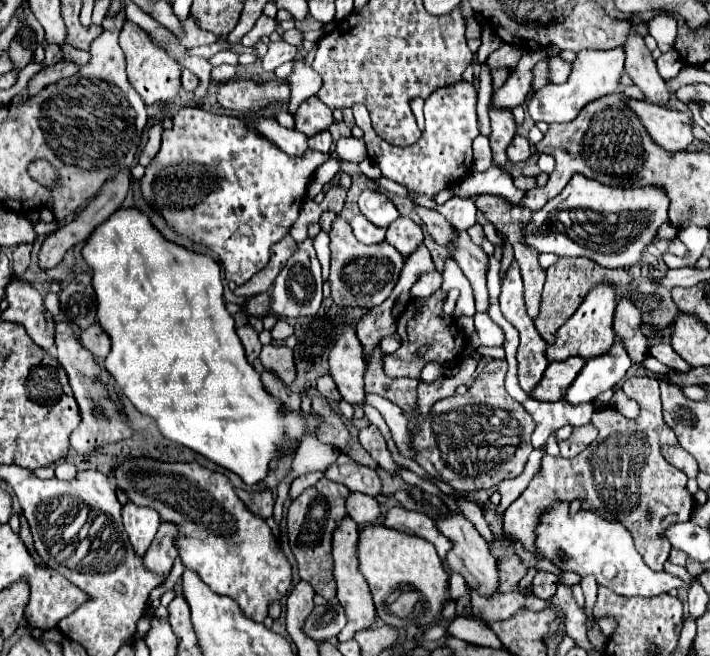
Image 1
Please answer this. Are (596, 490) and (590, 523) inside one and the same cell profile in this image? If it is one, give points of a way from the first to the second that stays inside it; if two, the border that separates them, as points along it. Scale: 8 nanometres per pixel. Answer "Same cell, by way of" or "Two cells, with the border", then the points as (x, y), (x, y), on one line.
Two cells, with the border (581, 508), (588, 509), (609, 521), (619, 521), (619, 523), (627, 527), (632, 533), (635, 547), (642, 554), (645, 563), (655, 570)

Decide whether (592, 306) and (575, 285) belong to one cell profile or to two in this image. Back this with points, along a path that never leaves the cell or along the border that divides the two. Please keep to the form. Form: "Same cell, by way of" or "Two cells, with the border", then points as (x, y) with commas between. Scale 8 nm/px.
Two cells, with the border (560, 329), (567, 322), (567, 319), (575, 314), (575, 311), (581, 306), (585, 297), (592, 291), (595, 285), (602, 282), (612, 285), (618, 300)

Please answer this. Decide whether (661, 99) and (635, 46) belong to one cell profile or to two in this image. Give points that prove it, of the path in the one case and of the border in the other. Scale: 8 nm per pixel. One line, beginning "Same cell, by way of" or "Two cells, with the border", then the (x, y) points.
Same cell, by way of (647, 74)

